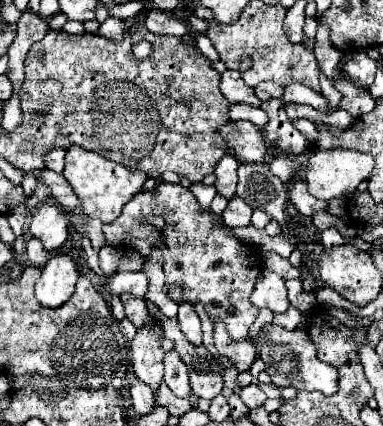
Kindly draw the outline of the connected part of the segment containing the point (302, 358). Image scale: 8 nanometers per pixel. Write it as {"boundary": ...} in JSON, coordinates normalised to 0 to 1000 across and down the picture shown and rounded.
{"boundary":[[[692,763],[681,782],[692,782],[692,777],[708,786],[708,796],[671,815],[681,824],[676,838],[692,847],[697,876],[718,904],[770,908],[770,913],[791,913],[791,918],[838,918],[849,927],[880,923],[880,866],[869,866],[864,857],[843,852],[828,838],[828,819],[802,777],[786,777],[786,772],[749,777],[723,763]]]}

